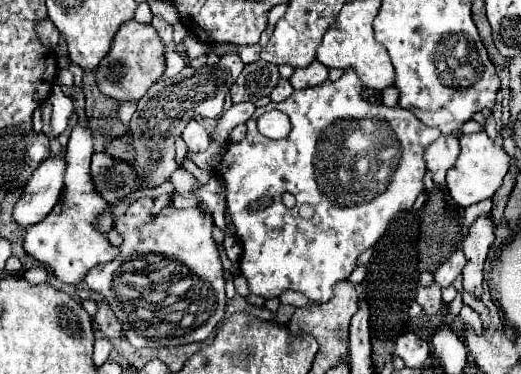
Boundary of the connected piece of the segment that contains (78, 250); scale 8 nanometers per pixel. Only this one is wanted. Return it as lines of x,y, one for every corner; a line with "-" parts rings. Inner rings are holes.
76,123
68,141
64,195
50,211
50,215
42,219
42,223
28,227
24,235
24,249
28,251
28,255
42,261
42,265
48,265
60,281
70,285
80,283
92,267
96,267
98,263
106,263
120,253
120,249
108,241
108,233
102,233
94,225
94,221
102,217
102,213
106,211
108,203
104,203
104,199
96,193
90,179
88,167
90,167
90,157
94,153
92,143
94,143
92,129
88,125
82,127
80,123

